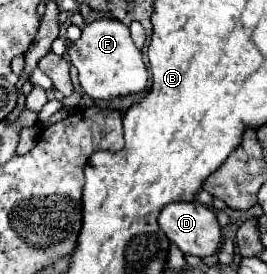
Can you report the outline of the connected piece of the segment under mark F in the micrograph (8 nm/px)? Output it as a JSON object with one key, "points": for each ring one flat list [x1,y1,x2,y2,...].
{"points":[[96,19,82,29,82,37,68,47,70,61,78,69,82,91,94,101,112,101,126,95,142,95,146,91,148,73,142,53,136,49,130,31,114,19]]}

